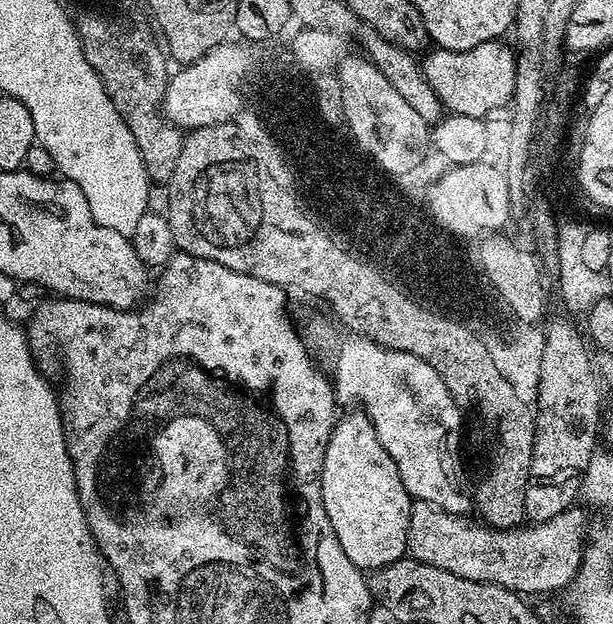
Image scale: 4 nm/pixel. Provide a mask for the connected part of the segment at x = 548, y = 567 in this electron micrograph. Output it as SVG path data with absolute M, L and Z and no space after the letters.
M413 500L411 506L411 522L409 523L409 546L407 549L408 555L414 560L423 562L427 566L439 566L439 570L447 570L451 574L459 574L459 578L467 578L471 582L487 582L488 584L498 584L504 588L509 588L511 591L518 594L526 594L525 592L557 592L568 589L578 572L581 571L581 560L585 557L585 545L587 543L587 532L585 536L585 512L586 509L581 506L568 508L563 514L555 514L555 518L551 518L547 522L539 522L538 524L530 523L528 526L518 526L508 528L505 531L496 531L484 523L478 522L476 519L465 520L464 515L448 512L443 510L443 506L435 506L435 502L427 502L426 500Z

